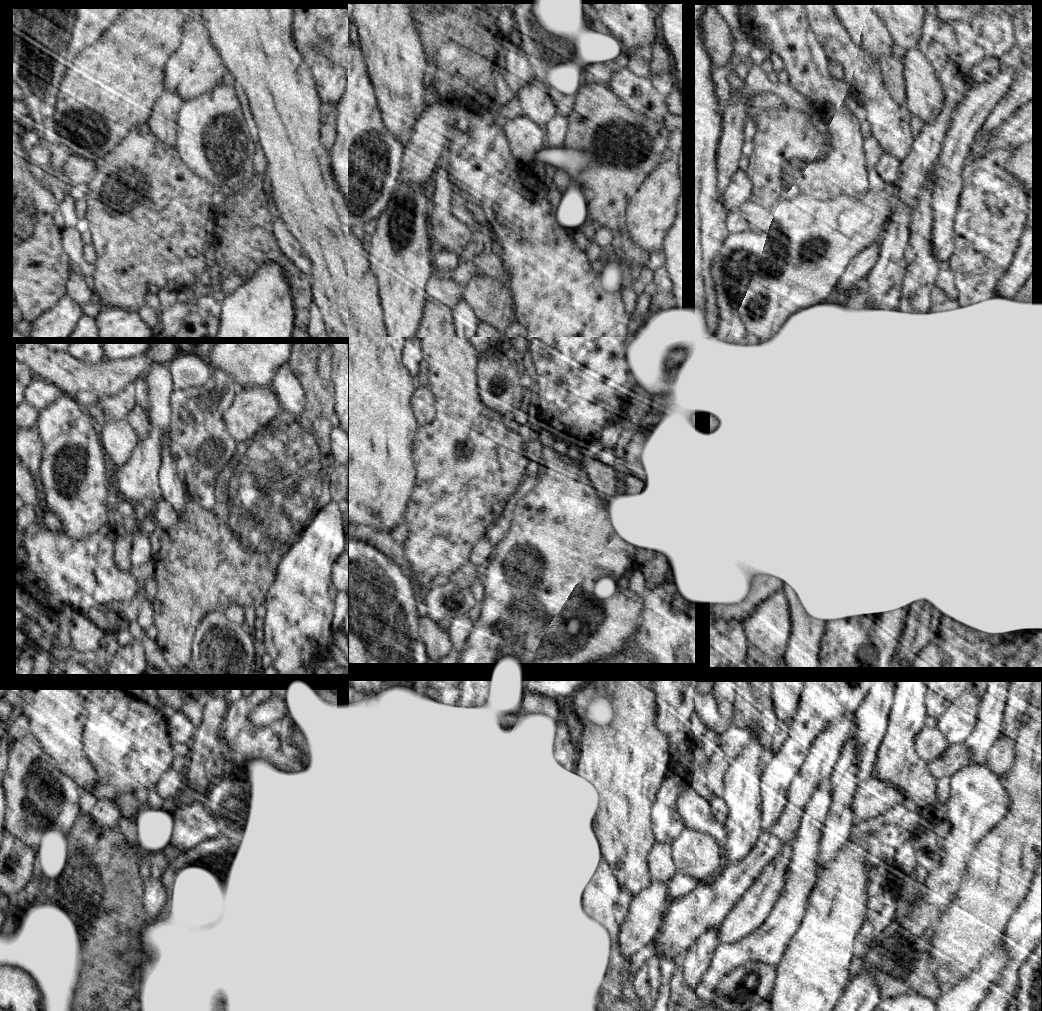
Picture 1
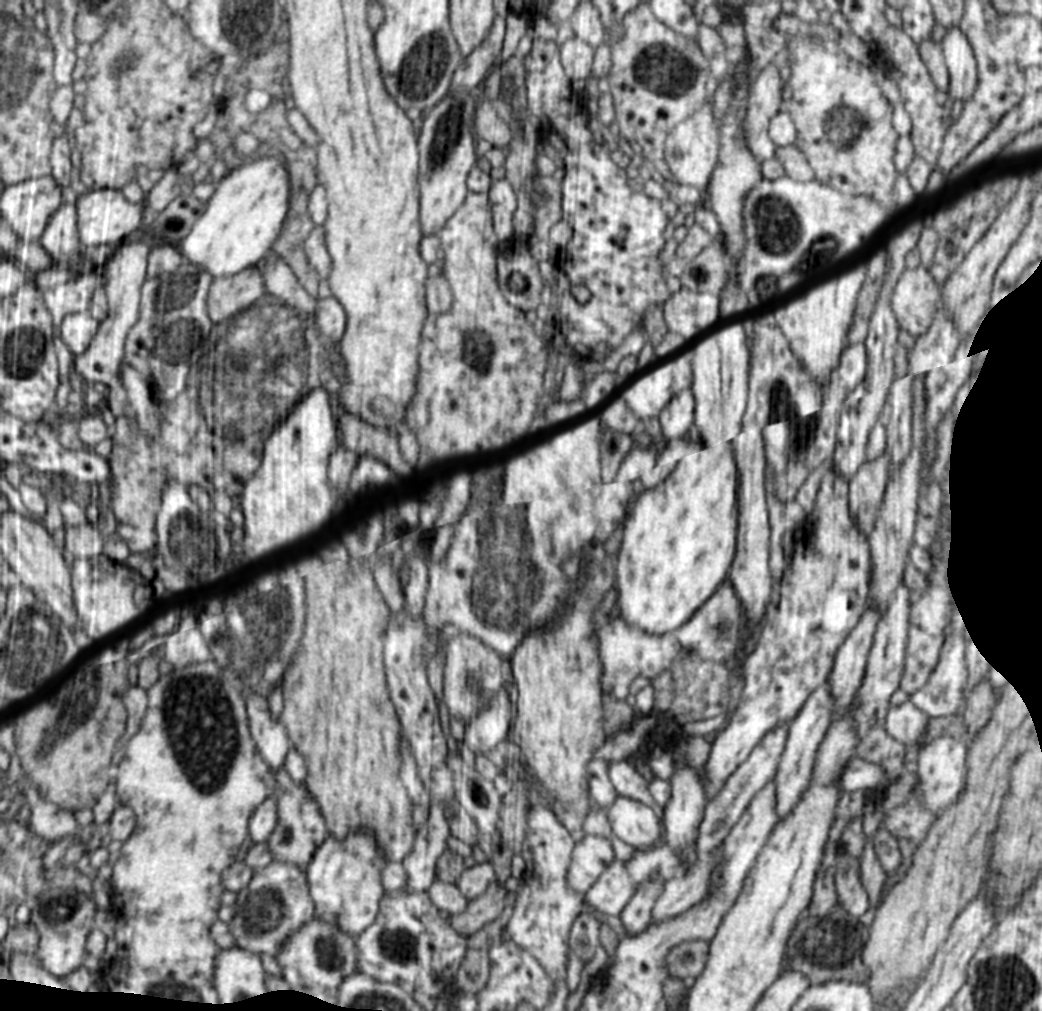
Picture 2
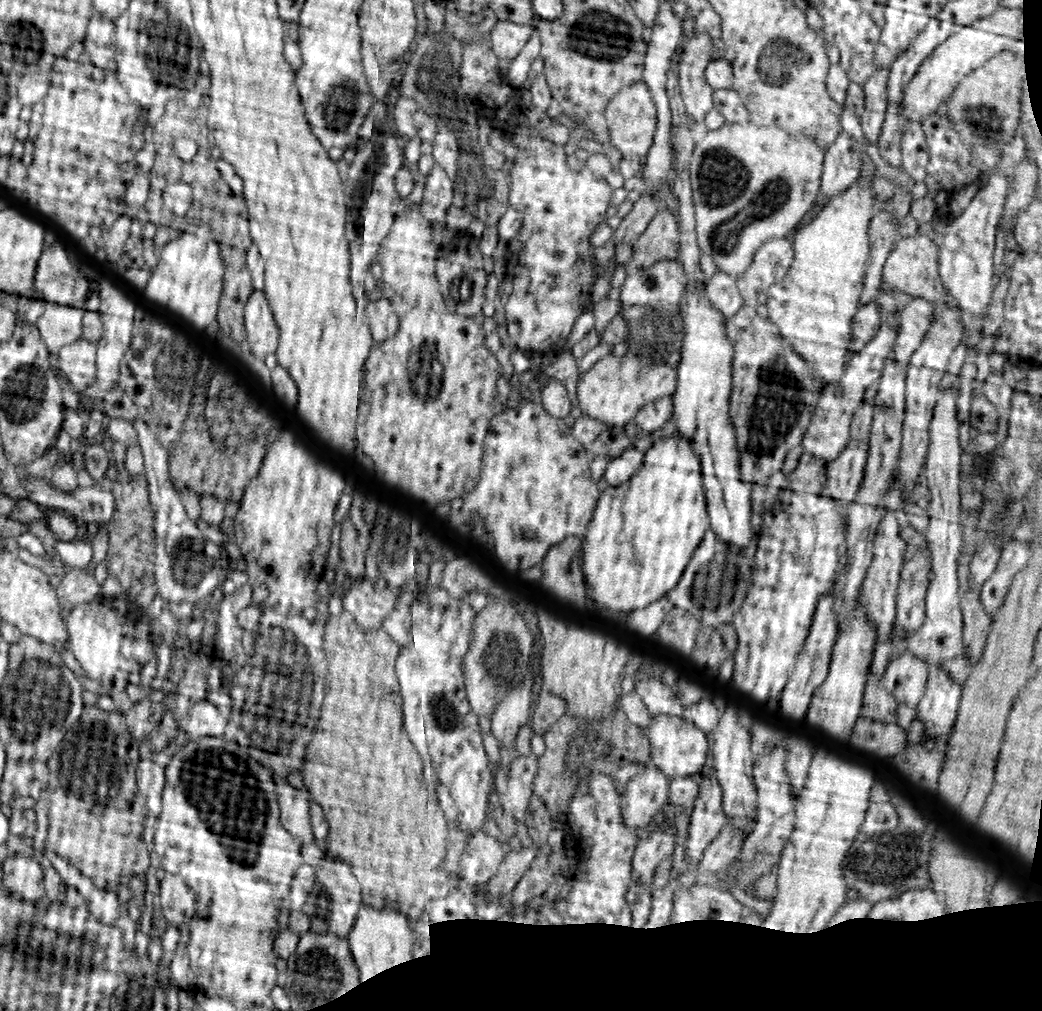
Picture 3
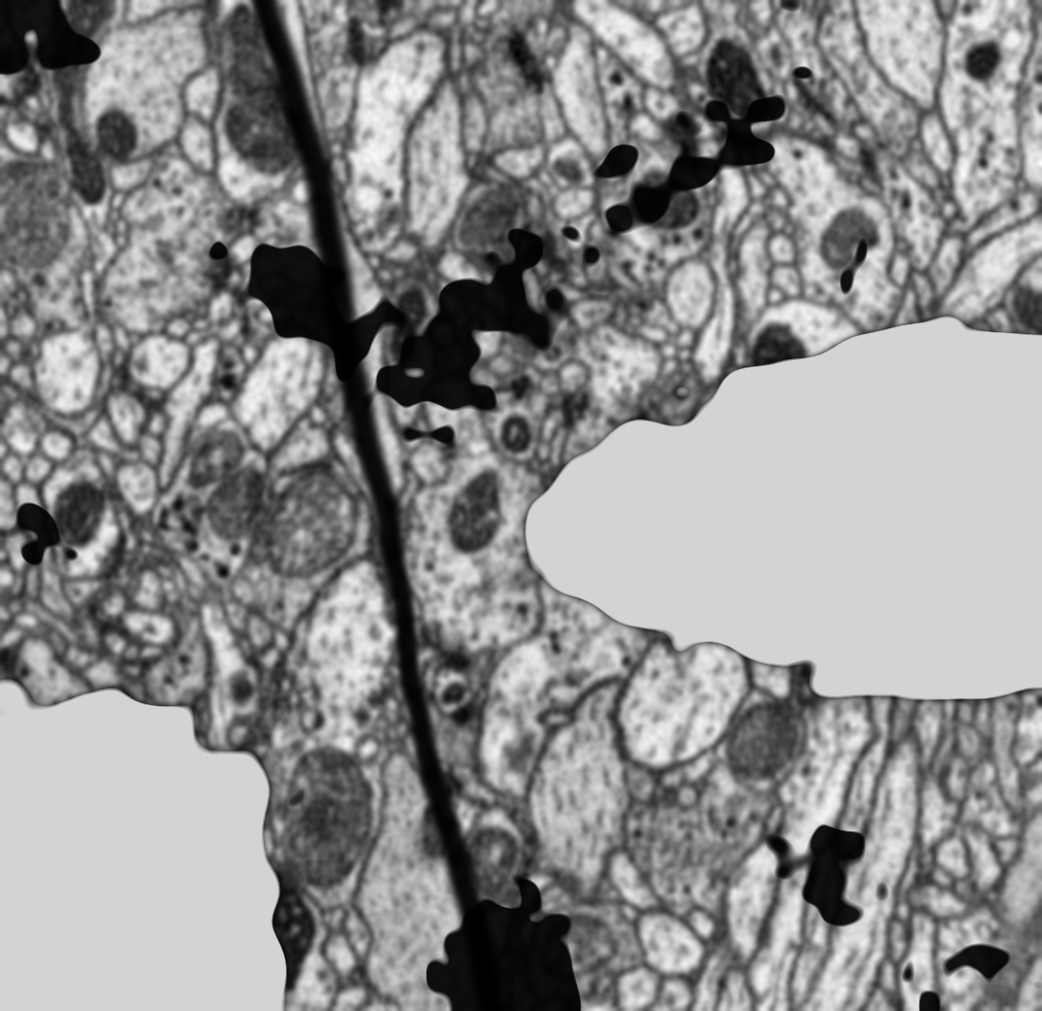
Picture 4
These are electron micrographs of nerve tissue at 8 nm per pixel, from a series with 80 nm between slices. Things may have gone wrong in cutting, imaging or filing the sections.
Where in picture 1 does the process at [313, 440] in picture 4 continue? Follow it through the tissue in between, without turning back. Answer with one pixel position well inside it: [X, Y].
[255, 407]

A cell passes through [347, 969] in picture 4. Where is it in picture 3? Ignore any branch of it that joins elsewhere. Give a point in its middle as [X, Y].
[295, 809]

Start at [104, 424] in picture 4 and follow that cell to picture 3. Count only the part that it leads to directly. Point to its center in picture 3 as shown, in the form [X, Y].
[62, 327]

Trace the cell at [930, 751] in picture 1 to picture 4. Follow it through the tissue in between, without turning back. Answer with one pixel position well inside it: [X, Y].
[952, 854]

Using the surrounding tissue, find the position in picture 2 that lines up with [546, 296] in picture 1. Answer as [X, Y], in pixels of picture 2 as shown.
[588, 201]

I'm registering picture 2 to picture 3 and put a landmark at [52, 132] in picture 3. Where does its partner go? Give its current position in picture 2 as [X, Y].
[112, 73]

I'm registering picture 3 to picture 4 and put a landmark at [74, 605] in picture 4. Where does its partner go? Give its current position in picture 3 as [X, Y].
[23, 490]

